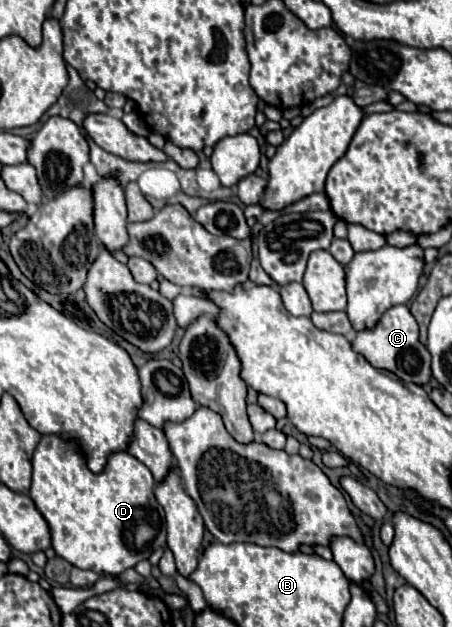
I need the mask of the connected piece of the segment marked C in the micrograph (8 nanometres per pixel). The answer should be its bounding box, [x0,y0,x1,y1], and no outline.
[352,304,432,386]

